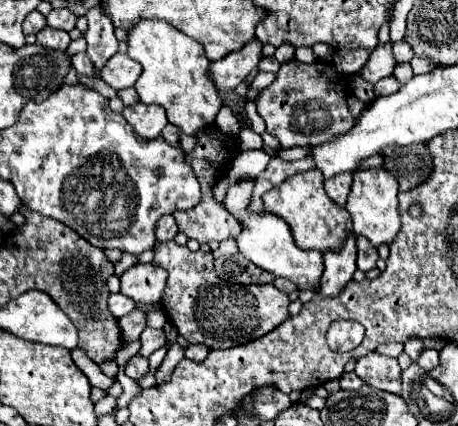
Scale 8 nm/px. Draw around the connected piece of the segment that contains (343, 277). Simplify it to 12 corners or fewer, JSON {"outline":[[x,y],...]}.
{"outline":[[356,235],[325,251],[319,293],[335,297],[357,270]]}

